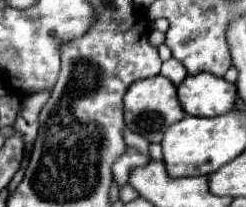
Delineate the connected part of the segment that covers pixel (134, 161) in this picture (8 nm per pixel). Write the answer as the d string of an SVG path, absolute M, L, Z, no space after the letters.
M126 147L124 153L120 157L116 157L114 165L112 165L112 171L114 171L114 177L116 177L116 183L118 185L124 185L128 183L126 177L130 173L130 169L134 165L146 165L146 161L150 161L150 157L146 153L140 153L138 149L134 147Z

